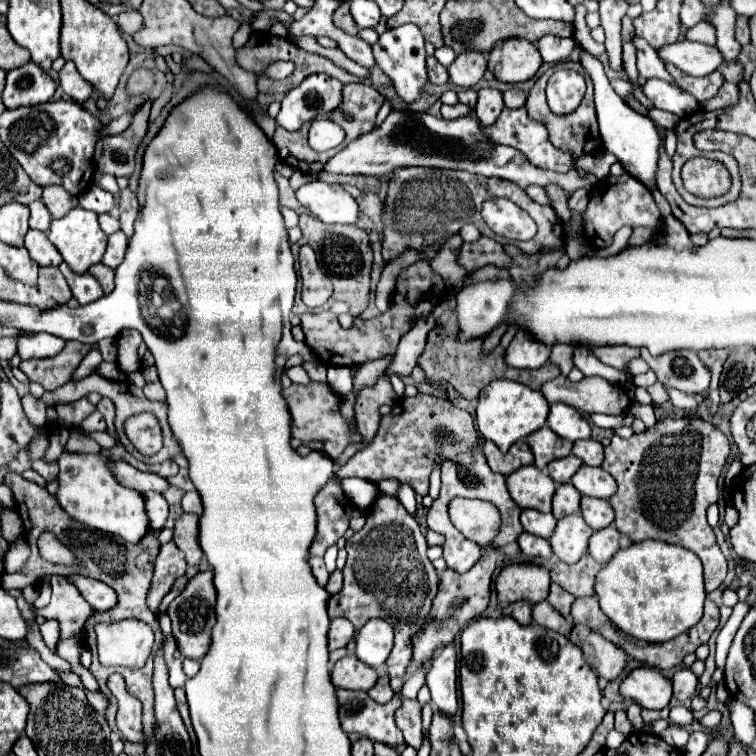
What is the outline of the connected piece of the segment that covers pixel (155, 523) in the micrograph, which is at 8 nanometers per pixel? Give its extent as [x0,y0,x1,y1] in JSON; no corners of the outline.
[143,492,169,528]

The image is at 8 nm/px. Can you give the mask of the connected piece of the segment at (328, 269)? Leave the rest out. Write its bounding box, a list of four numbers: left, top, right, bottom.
[299,214,373,318]

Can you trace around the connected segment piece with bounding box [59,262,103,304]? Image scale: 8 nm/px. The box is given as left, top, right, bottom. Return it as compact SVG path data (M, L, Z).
M61 262L59 266L61 274L65 276L71 292L73 292L73 298L79 302L79 304L89 304L89 302L95 302L103 296L103 290L101 290L101 284L89 274L75 274L73 270L69 270L69 266L65 262Z

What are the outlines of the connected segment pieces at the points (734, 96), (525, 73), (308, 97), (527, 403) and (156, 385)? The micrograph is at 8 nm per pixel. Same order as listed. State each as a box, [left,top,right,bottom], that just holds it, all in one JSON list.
[[703,82,739,112],[489,38,541,82],[275,74,343,130],[475,380,549,452],[143,382,165,400]]

